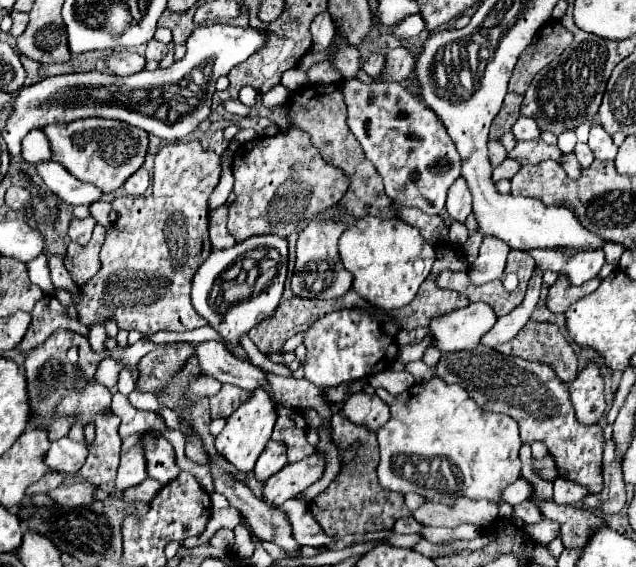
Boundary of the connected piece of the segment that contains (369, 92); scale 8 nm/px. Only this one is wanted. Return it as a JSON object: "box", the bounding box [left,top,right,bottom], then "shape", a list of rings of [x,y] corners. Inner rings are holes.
{"box":[343,79,461,215],"shape":[[[349,79],[343,83],[343,101],[347,105],[347,125],[355,139],[361,143],[365,157],[383,177],[387,197],[399,201],[405,207],[417,207],[429,215],[439,215],[445,207],[449,187],[461,175],[461,157],[457,155],[457,149],[453,147],[453,141],[449,139],[437,115],[433,115],[433,111],[429,111],[429,107],[425,107],[401,83],[365,85],[359,79]]]}

